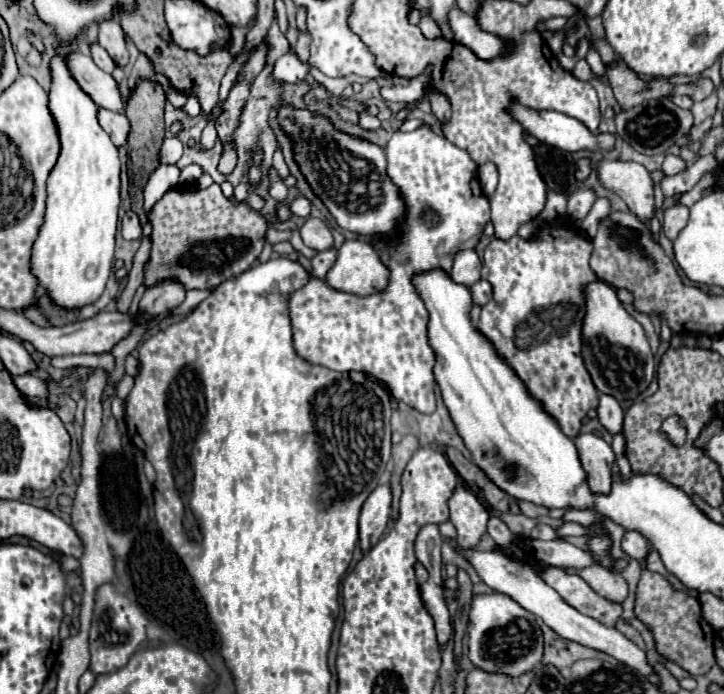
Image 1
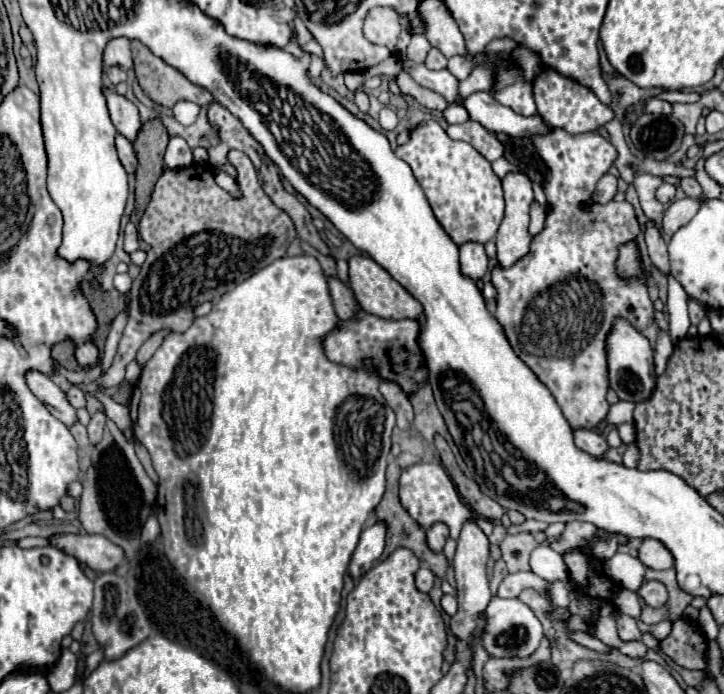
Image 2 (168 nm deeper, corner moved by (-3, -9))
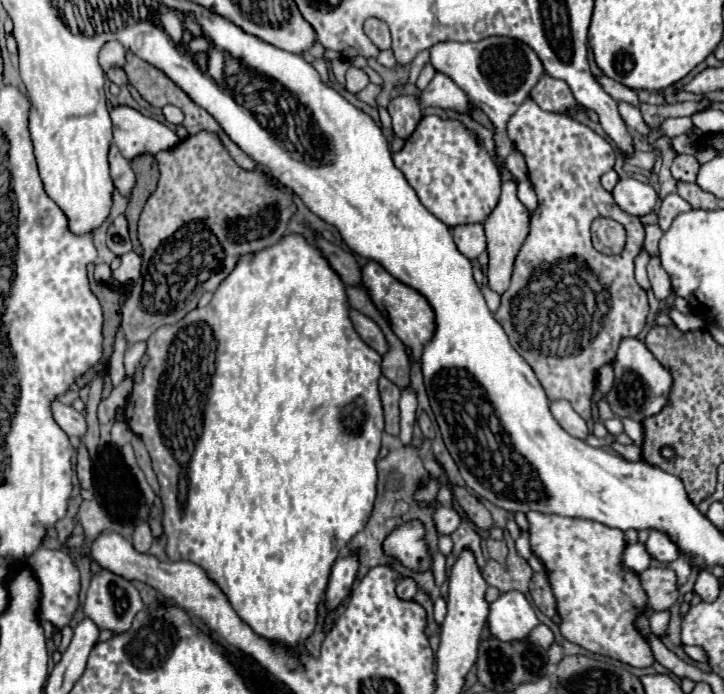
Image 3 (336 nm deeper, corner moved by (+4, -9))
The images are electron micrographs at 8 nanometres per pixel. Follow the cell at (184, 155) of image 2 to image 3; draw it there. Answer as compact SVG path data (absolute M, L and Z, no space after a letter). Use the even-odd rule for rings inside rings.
M112 108L110 118L114 126L114 144L120 148L126 160L134 160L142 154L156 154L180 142L174 130L160 124L158 120L142 116L134 108Z

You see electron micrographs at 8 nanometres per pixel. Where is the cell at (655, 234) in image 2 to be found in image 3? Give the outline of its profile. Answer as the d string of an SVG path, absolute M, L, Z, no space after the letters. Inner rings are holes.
M652 256L650 264L648 264L648 278L652 284L652 292L658 300L666 300L672 294L670 276L666 274L666 270L660 264L660 258L656 258L656 256Z

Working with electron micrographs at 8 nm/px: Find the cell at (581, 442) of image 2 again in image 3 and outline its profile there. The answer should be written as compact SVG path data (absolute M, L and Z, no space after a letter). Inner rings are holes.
M554 400L550 404L550 412L552 416L558 420L558 424L572 436L586 440L588 436L588 426L586 422L574 412L574 408L568 404L568 400Z

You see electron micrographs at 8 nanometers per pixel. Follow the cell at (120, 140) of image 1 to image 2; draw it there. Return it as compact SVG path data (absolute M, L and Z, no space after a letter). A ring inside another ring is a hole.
M117 134L115 146L117 146L117 154L119 154L119 160L121 160L123 168L125 168L129 174L133 174L135 168L137 168L137 156L135 156L135 150L133 150L133 142L127 140L125 136Z

